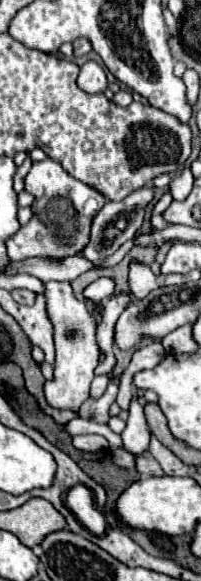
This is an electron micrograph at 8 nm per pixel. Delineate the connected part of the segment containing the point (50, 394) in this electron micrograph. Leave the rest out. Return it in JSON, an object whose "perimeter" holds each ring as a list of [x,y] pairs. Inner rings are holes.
{"perimeter":[[[47,281],[45,283],[45,297],[47,297],[47,313],[55,329],[55,373],[53,379],[45,381],[45,399],[55,409],[71,409],[79,411],[81,403],[89,399],[89,385],[93,381],[93,369],[99,365],[99,345],[95,341],[95,327],[97,321],[85,307],[85,301],[77,301],[71,285],[61,281]]]}

